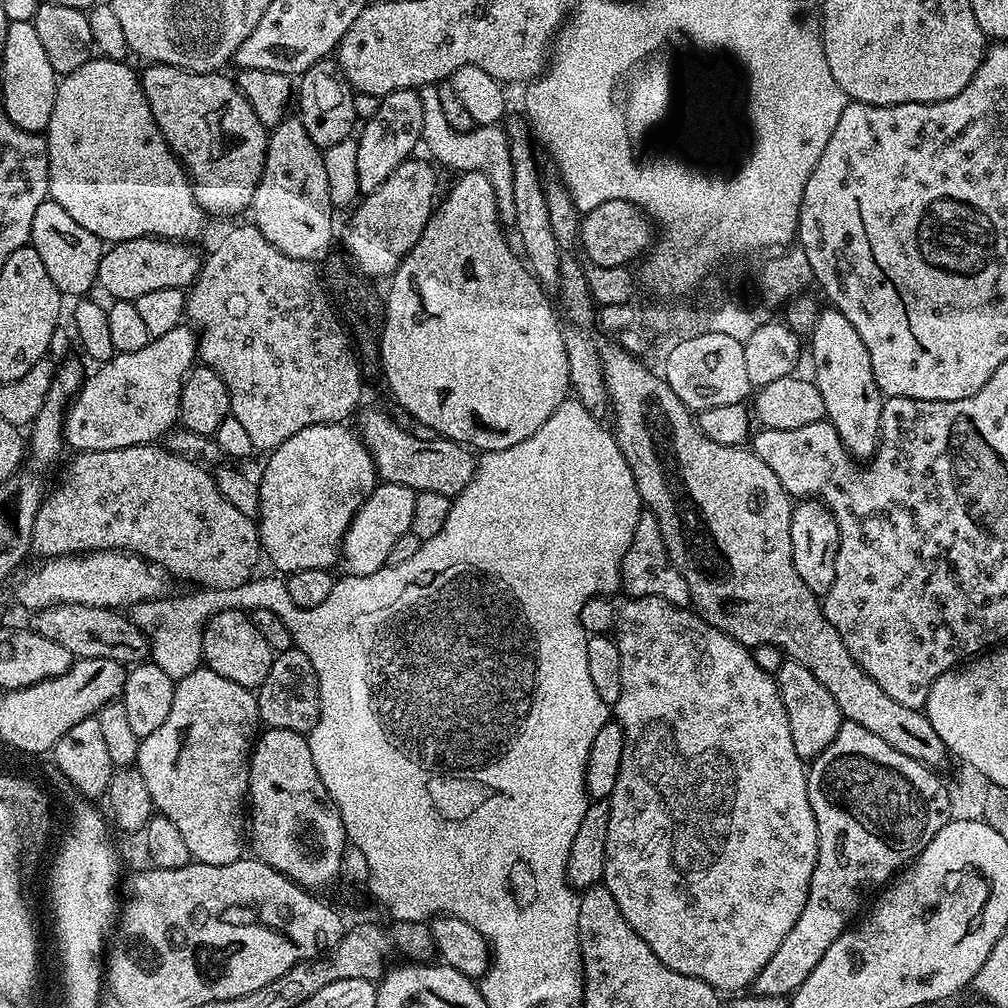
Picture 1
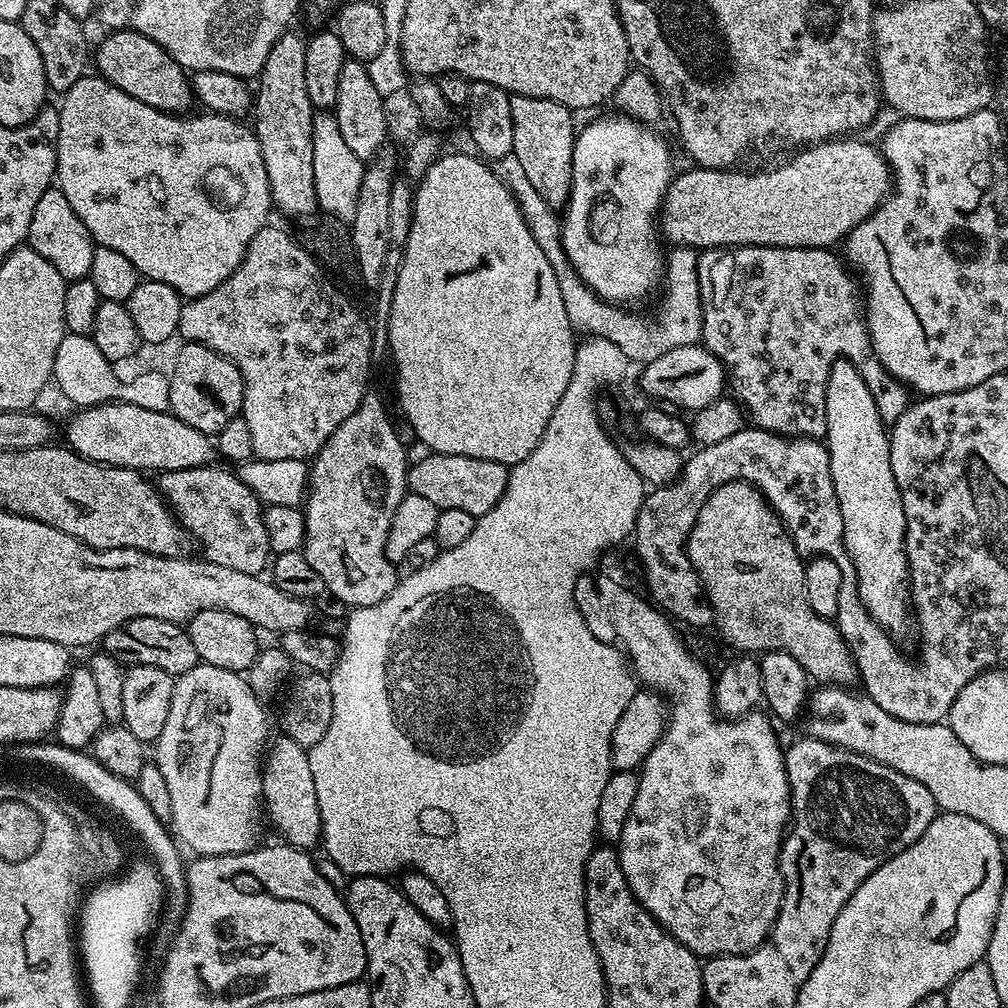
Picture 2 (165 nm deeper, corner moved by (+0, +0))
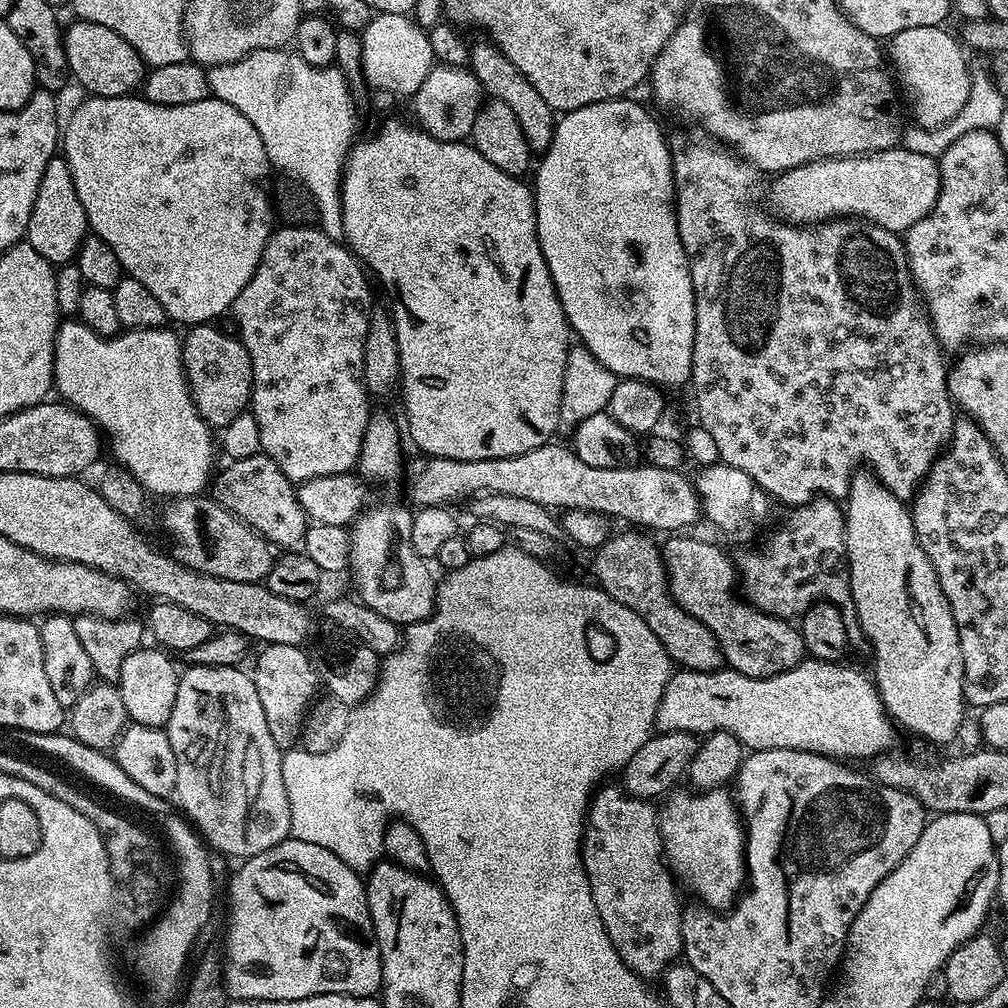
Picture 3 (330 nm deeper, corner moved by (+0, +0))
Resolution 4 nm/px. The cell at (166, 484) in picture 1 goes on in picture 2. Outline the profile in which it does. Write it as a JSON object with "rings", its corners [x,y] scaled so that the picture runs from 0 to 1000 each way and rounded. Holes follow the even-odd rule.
{"rings":[[[202,460],[199,464],[158,469],[157,487],[170,504],[171,511],[183,523],[184,529],[193,539],[194,536],[198,539],[198,544],[202,547],[199,548],[201,555],[216,562],[224,562],[227,565],[240,565],[240,569],[259,570],[267,563],[268,545],[258,495],[238,476],[237,471],[229,463],[226,463],[227,465],[214,463]]]}

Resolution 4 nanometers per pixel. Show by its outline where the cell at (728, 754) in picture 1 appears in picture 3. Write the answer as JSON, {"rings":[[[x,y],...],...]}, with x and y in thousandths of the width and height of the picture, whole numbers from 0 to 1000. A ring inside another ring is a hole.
{"rings":[[[717,781],[675,785],[668,785],[653,806],[661,856],[670,872],[678,880],[680,877],[699,901],[725,902],[740,877],[740,818],[736,807],[727,787]]]}

